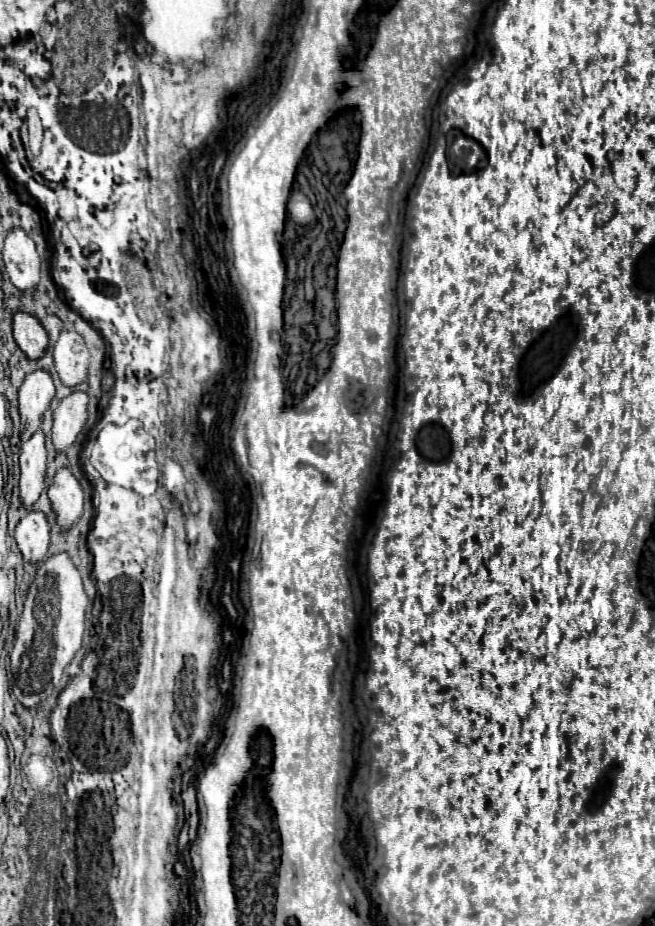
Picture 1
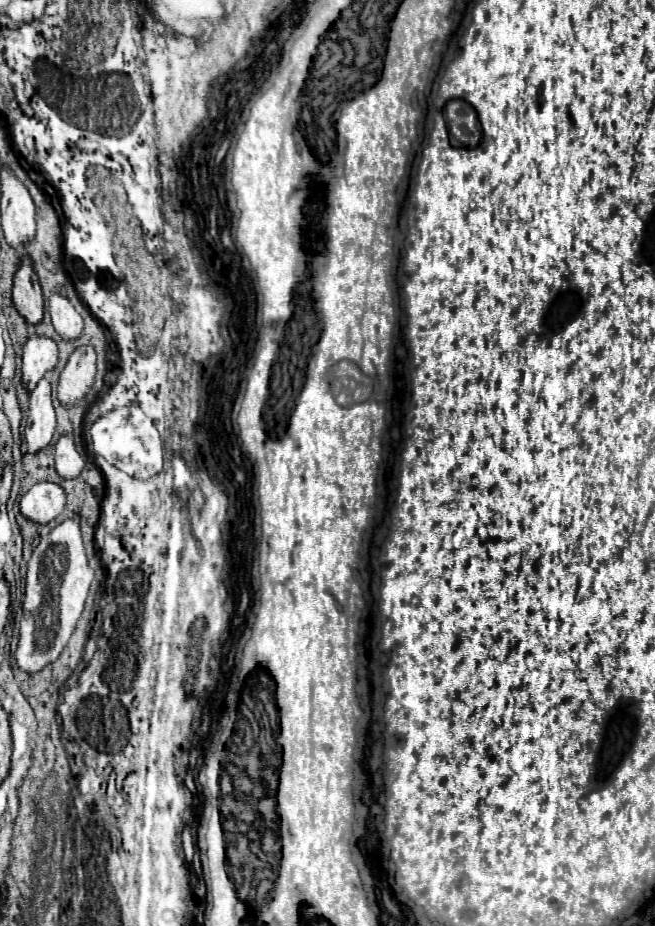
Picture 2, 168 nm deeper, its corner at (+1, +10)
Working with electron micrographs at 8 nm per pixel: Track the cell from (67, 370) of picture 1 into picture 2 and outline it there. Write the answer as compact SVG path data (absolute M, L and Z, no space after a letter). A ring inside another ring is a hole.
M59 291L51 293L49 313L51 313L51 319L53 319L53 325L55 325L57 333L63 339L77 339L81 335L83 319L63 293L59 293Z

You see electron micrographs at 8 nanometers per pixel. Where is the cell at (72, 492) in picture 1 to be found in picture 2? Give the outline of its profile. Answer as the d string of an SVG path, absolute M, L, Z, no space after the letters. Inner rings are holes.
M61 435L59 441L55 443L55 467L57 473L65 479L73 479L83 471L85 461L77 453L71 435Z

